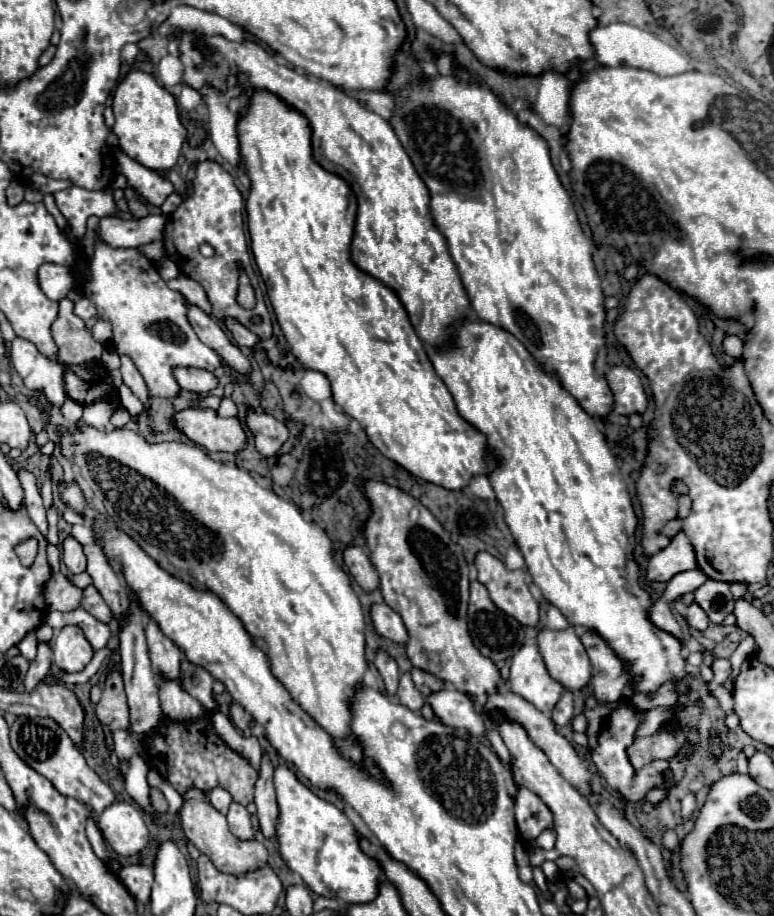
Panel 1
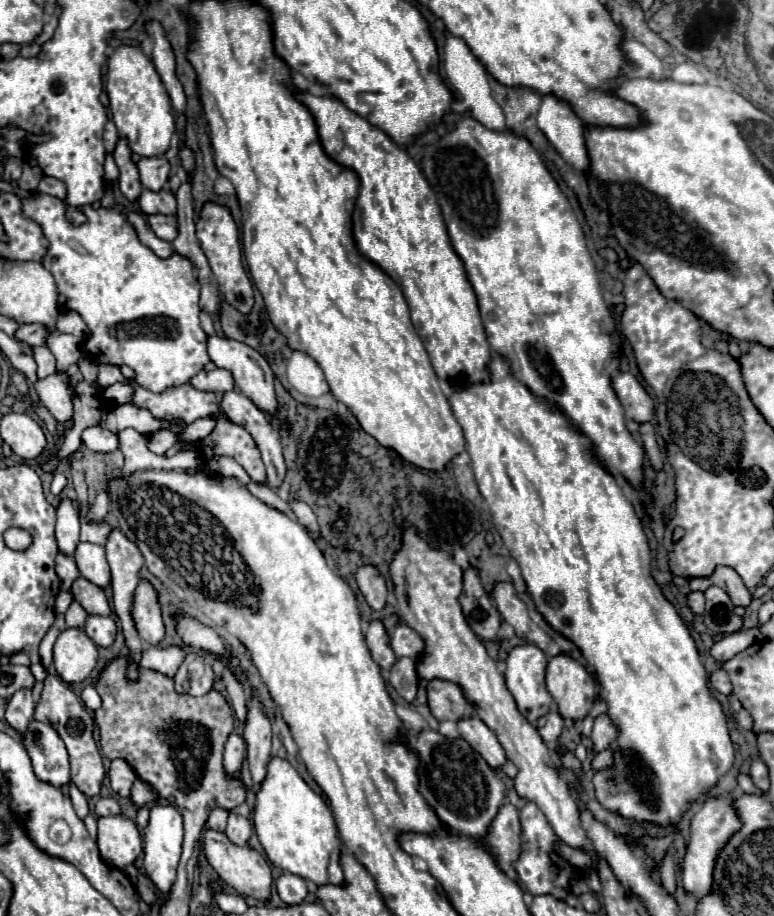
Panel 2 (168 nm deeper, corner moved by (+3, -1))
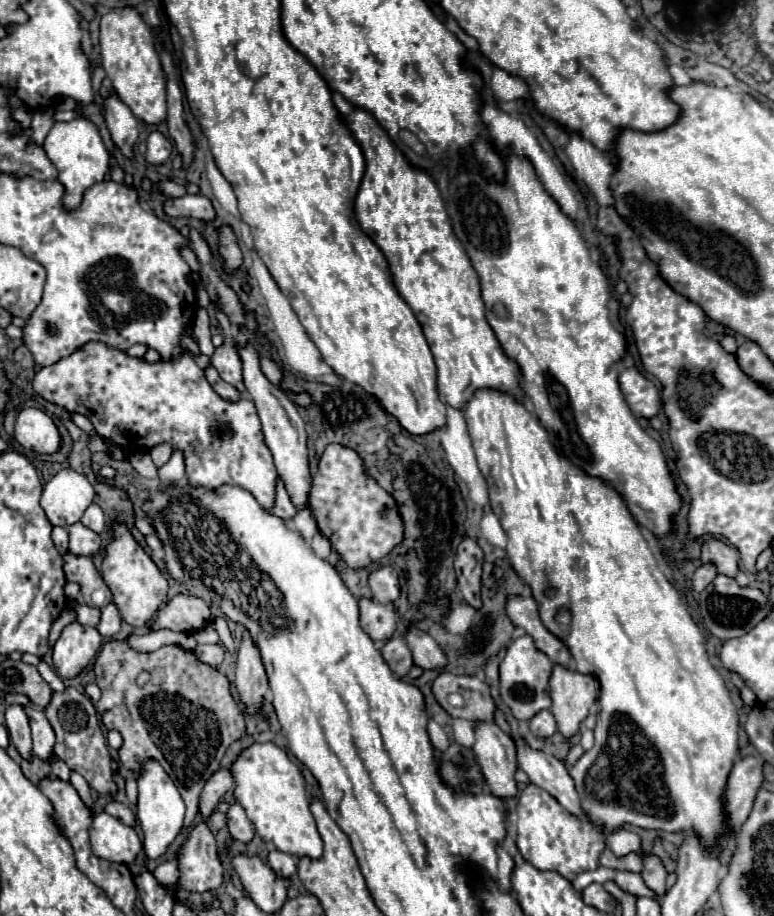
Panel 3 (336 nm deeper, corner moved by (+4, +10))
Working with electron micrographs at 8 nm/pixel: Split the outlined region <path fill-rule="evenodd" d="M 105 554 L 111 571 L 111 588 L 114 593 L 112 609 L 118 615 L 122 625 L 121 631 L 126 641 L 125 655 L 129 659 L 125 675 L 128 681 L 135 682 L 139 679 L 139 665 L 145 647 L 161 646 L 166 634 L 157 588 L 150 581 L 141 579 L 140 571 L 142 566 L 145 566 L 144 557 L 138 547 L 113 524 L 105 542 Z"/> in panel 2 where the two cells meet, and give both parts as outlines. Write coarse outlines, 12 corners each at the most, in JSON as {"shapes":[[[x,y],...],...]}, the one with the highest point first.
{"shapes":[[[111,525],[105,554],[126,641],[128,681],[139,679],[146,645],[131,608],[145,560],[138,547]],[[140,579],[131,608],[140,639],[161,646],[166,634],[157,588]]]}

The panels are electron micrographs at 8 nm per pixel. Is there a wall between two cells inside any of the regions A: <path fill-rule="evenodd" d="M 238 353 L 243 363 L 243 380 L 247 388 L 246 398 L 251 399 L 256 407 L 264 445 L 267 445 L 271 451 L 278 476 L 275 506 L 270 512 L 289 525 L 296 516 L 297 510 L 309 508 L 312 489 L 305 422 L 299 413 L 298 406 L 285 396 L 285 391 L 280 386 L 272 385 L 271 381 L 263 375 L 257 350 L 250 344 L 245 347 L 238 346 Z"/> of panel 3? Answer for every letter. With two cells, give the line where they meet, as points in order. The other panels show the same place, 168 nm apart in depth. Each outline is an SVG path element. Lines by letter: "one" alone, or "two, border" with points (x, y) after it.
A: two, border (278, 481), (282, 484), (296, 510)

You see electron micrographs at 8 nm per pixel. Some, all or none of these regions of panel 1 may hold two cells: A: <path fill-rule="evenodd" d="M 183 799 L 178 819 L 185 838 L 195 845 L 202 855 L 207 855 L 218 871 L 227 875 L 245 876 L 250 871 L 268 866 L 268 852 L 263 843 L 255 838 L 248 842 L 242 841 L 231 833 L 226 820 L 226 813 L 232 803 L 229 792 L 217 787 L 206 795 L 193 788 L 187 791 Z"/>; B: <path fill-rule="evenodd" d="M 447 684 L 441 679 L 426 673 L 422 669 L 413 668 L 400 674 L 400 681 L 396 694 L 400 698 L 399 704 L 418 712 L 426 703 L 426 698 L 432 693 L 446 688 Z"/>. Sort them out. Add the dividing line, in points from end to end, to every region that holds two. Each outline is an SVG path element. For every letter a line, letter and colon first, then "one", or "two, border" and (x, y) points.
A: two, border (207, 795), (208, 802), (225, 816)
B: two, border (410, 671), (412, 683), (425, 698)

